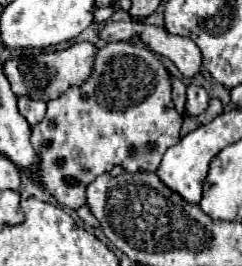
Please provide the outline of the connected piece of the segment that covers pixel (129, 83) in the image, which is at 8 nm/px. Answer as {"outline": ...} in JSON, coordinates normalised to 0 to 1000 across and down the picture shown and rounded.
{"outline":[[[521,154],[438,162],[388,214],[372,297],[322,327],[273,335],[240,372],[198,380],[190,440],[124,477],[124,538],[157,583],[157,613],[124,628],[132,673],[264,778],[331,786],[355,763],[355,688],[446,650],[471,620],[512,628],[521,650],[645,650],[678,568],[752,523],[752,440],[727,425],[702,350],[702,267],[603,169],[545,169]]]}

